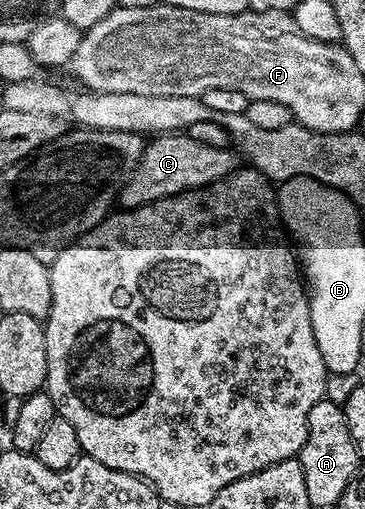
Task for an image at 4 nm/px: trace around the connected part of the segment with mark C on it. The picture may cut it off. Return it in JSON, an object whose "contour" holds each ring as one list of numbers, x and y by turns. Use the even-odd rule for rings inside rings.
{"contour":[[185,132,154,137,141,153,141,160,129,181,122,186,120,205,125,208,147,206,160,198,171,198,174,194,184,194,186,190,195,190,209,186,212,182,219,182,233,173,233,158,235,159,235,154,232,149,199,145]]}

